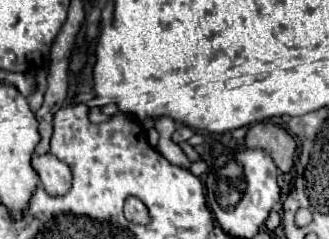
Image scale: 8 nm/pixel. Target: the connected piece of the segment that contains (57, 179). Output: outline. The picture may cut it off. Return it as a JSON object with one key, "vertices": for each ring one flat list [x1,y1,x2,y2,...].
{"vertices":[[53,153,33,157,33,169,37,171,45,191,49,195,65,195,71,187,71,169,59,161]]}

